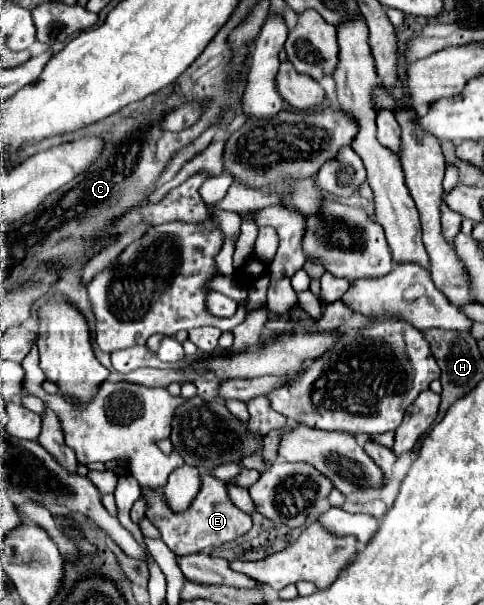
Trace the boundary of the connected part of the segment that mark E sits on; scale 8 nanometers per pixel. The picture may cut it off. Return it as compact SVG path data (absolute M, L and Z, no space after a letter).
M210 474L202 476L202 488L200 494L196 496L196 500L192 502L192 506L182 512L182 514L174 514L166 502L160 490L152 490L152 488L144 488L146 496L148 496L148 510L146 516L150 518L150 522L160 530L162 534L162 542L178 556L188 556L190 552L204 552L204 550L212 550L222 546L224 542L236 540L240 536L244 536L250 528L252 528L252 518L250 514L242 512L228 496L228 490L224 486L224 482L212 478Z

